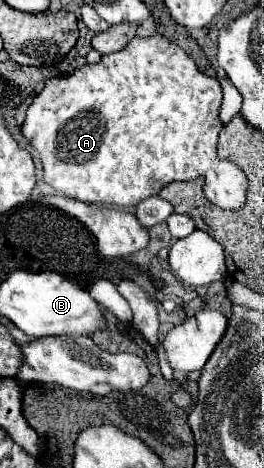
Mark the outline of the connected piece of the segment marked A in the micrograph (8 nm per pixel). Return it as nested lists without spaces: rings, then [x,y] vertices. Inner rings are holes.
[[[153,35],[147,39],[131,39],[129,45],[125,45],[121,51],[117,53],[109,53],[103,55],[99,63],[95,65],[83,65],[79,69],[75,69],[71,75],[67,75],[65,79],[47,79],[43,89],[35,95],[33,103],[27,109],[27,117],[21,125],[23,129],[23,137],[27,141],[33,143],[33,147],[37,149],[41,161],[43,161],[43,169],[45,169],[45,183],[49,183],[55,191],[65,193],[67,197],[73,197],[77,201],[85,201],[85,203],[107,203],[107,205],[117,205],[117,207],[135,207],[137,203],[141,203],[143,199],[151,197],[151,195],[159,195],[159,191],[171,183],[171,181],[191,181],[195,177],[205,177],[205,186],[203,188],[205,197],[211,201],[213,205],[222,209],[241,209],[245,205],[247,199],[247,175],[231,161],[223,161],[217,157],[217,137],[219,131],[223,129],[223,125],[219,123],[219,107],[221,107],[221,85],[215,77],[209,77],[205,73],[201,73],[195,65],[195,61],[175,43],[171,43],[167,37],[163,35]]]

